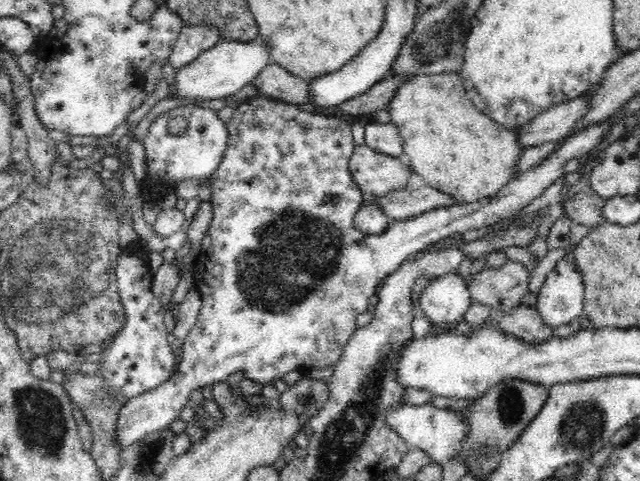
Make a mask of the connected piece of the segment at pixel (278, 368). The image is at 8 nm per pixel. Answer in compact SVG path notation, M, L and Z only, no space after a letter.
M261 95L248 97L246 100L235 105L233 117L227 122L229 133L228 147L224 151L218 168L211 174L208 180L206 180L211 188L211 199L209 202L213 208L213 218L209 225L209 229L205 232L201 241L200 252L196 256L192 266L195 280L194 286L202 298L202 307L194 327L189 330L189 333L183 341L183 353L179 357L176 373L160 386L131 398L120 408L120 414L118 414L118 418L116 418L116 443L120 445L120 450L136 442L140 442L148 436L158 434L159 431L168 428L174 420L178 420L178 416L180 416L182 409L187 406L186 402L190 399L190 392L192 392L194 388L208 390L214 382L224 382L224 380L226 380L230 374L234 374L234 372L243 370L245 376L250 378L250 380L268 385L273 384L272 382L278 380L278 378L284 379L284 376L286 376L288 372L292 372L292 370L297 370L303 374L314 368L326 368L326 366L334 367L344 353L346 342L350 340L350 336L352 336L354 331L358 328L356 325L356 317L358 314L366 312L370 296L377 294L377 290L379 286L382 285L382 282L390 274L393 274L395 270L398 270L402 262L408 260L412 254L425 250L428 246L440 242L440 240L442 241L446 237L457 237L463 232L479 229L479 227L490 226L502 219L514 217L517 212L520 212L522 208L528 206L531 201L542 196L542 193L547 188L550 188L554 182L565 174L563 166L568 160L572 158L584 160L592 153L599 151L606 136L608 136L610 132L607 120L598 122L598 124L590 124L591 126L588 129L582 130L577 134L572 134L568 136L568 138L564 138L564 142L561 142L560 147L554 150L552 154L548 154L548 158L546 158L542 164L534 166L532 170L526 170L526 172L517 174L511 181L506 183L506 186L503 186L490 198L483 198L482 200L471 203L462 203L461 205L454 204L448 208L444 207L428 210L428 212L420 214L420 216L406 218L406 220L392 220L392 222L388 224L388 228L386 228L382 234L364 234L354 226L356 207L363 202L363 194L360 190L360 185L354 181L354 177L352 177L352 173L350 173L350 167L348 167L348 164L350 164L350 156L352 156L354 149L357 148L351 125L352 124L342 118L306 112L295 104L284 103L282 100L275 100L274 98L263 97Z

